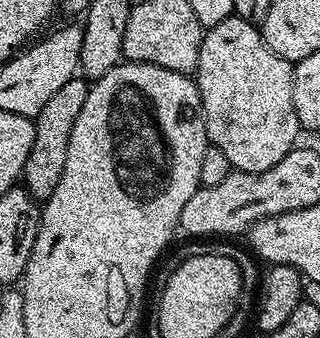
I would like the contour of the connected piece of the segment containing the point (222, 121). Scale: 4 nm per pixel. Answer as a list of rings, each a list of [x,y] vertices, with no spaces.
[[[228,16],[219,22],[219,26],[208,29],[202,35],[195,73],[201,95],[201,110],[205,114],[209,143],[227,154],[230,169],[239,172],[271,170],[271,166],[275,166],[275,162],[279,162],[279,158],[283,158],[298,143],[297,132],[300,133],[302,127],[295,114],[293,69],[290,61],[279,58],[279,54],[267,46],[261,37],[260,27],[247,22],[242,16]]]

